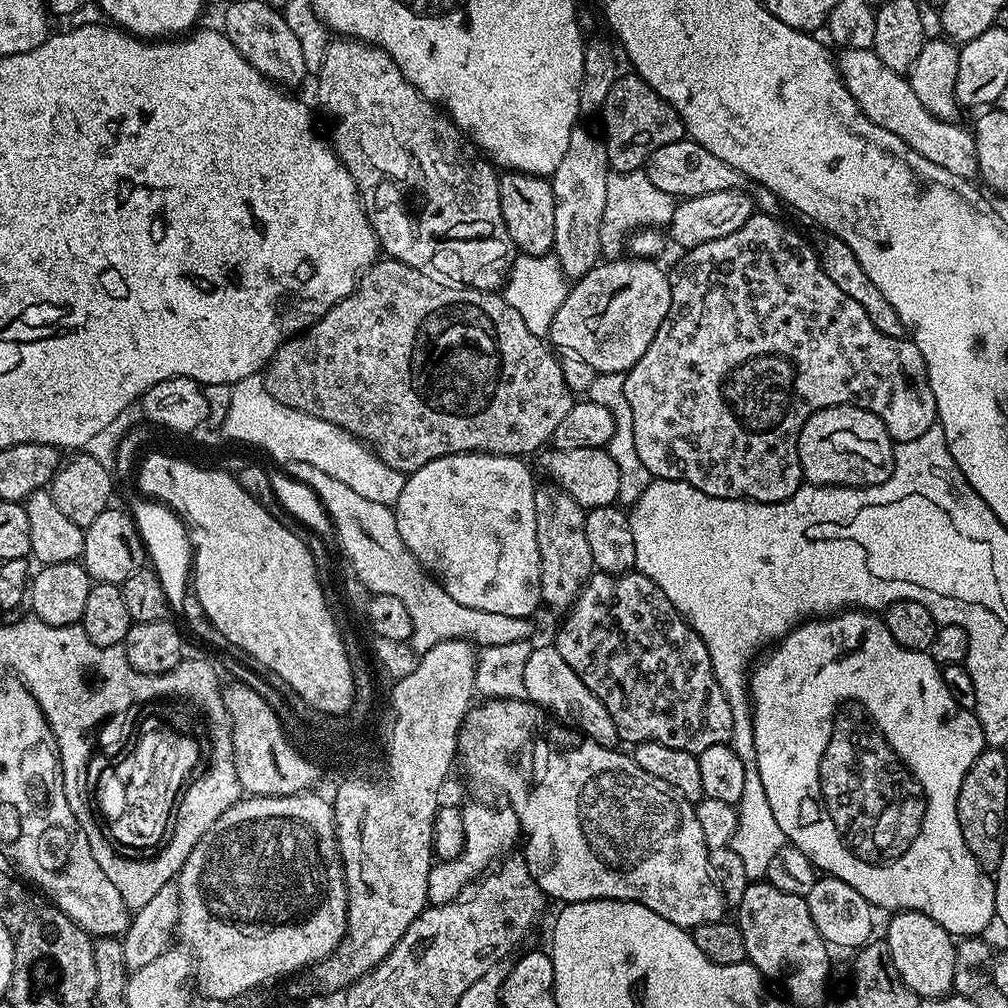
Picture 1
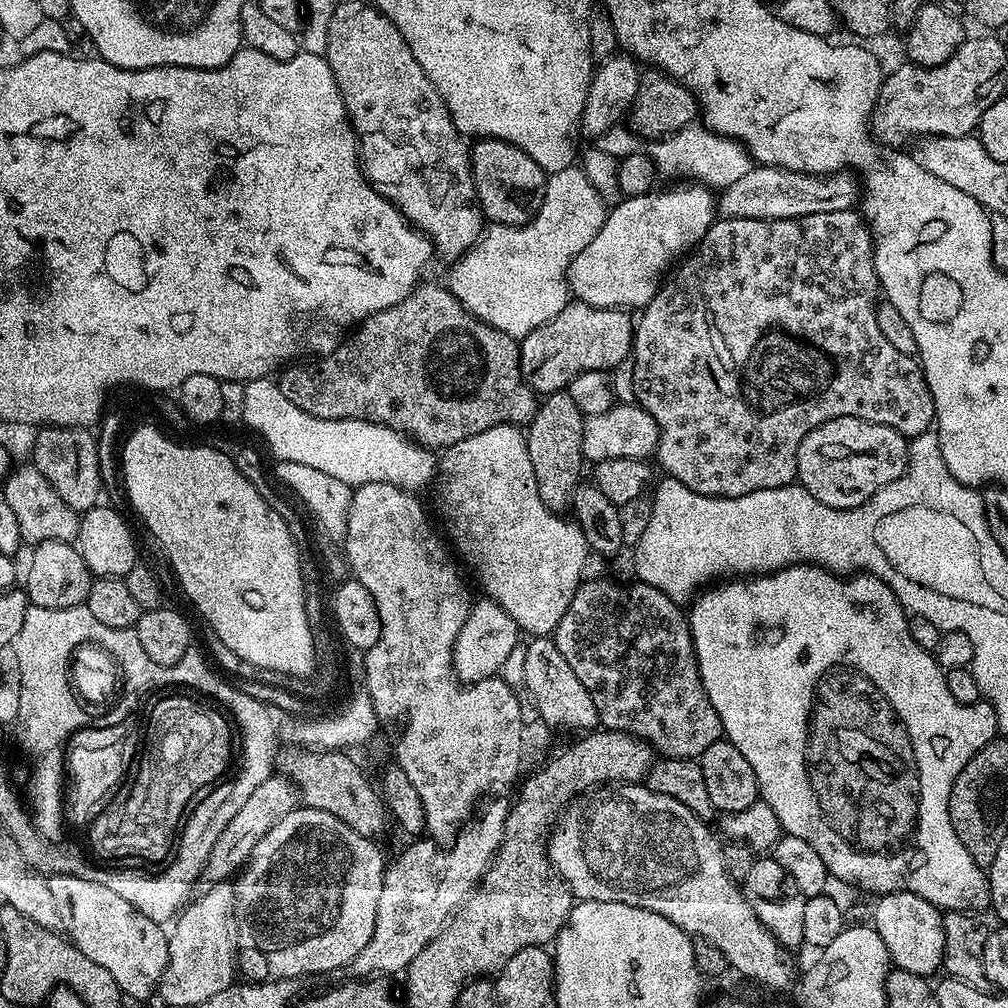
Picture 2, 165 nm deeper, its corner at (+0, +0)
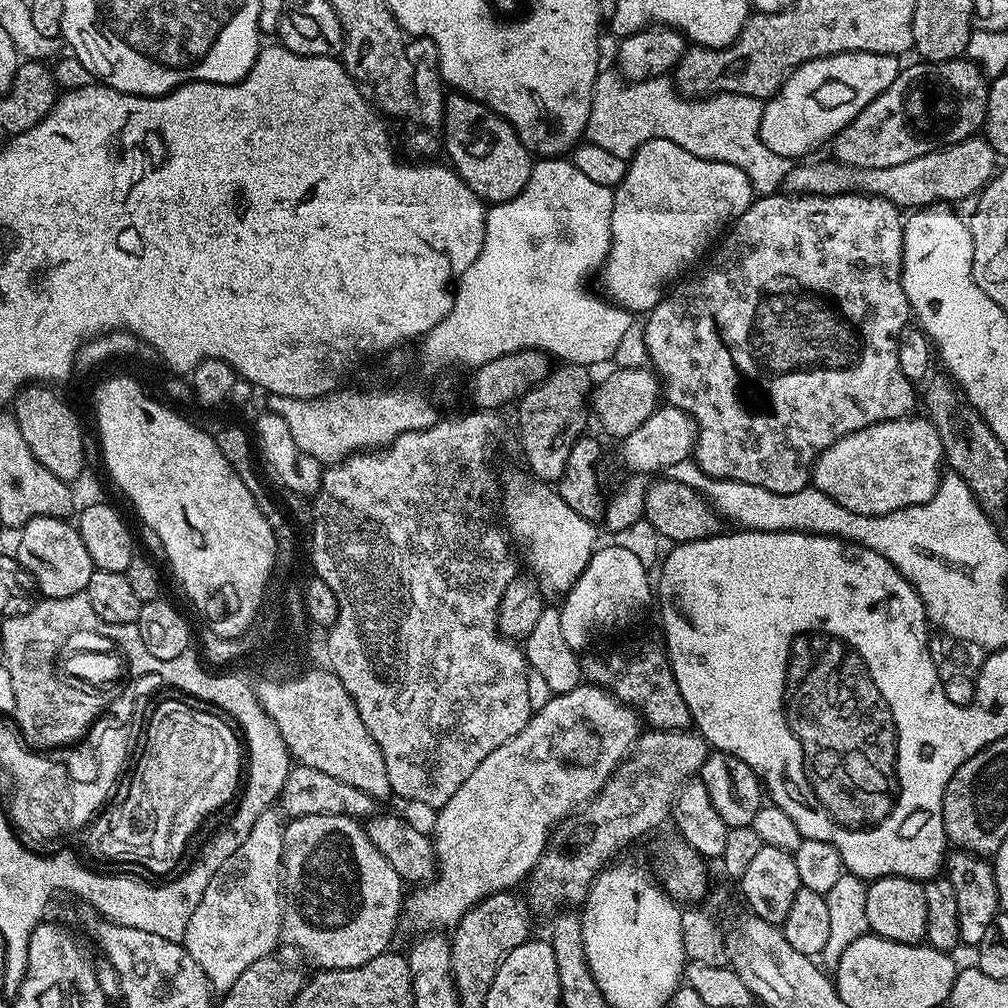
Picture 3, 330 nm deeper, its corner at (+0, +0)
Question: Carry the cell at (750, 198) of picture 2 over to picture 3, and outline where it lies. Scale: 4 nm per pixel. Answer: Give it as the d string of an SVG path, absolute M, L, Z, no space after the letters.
M969 138L960 144L949 144L947 148L935 148L930 154L922 154L922 158L912 158L910 162L902 162L902 166L890 166L889 168L851 168L832 158L820 160L817 164L808 163L812 162L797 163L786 174L783 186L785 193L802 196L837 196L843 192L858 192L866 196L886 198L901 210L919 210L952 202L948 200L964 200L967 196L975 197L983 192L989 180L998 171L996 151L983 138Z

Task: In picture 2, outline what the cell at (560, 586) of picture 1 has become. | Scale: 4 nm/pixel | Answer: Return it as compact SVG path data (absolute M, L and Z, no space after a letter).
M566 390L547 393L539 401L537 410L526 425L528 437L528 449L530 450L530 462L534 462L534 478L538 482L538 492L542 494L542 502L552 512L567 513L572 506L572 499L576 489L582 483L580 471L586 467L586 461L582 454L582 430L584 429L585 417L578 410L574 398Z

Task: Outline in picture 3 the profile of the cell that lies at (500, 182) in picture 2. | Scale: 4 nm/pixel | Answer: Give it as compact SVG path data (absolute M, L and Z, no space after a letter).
M453 91L445 95L442 148L448 151L447 159L462 182L466 182L466 186L470 186L470 190L474 190L474 194L478 194L485 205L518 198L526 182L530 182L534 156L520 141L514 126L510 126L510 122L503 120L493 108L478 103L463 92Z

